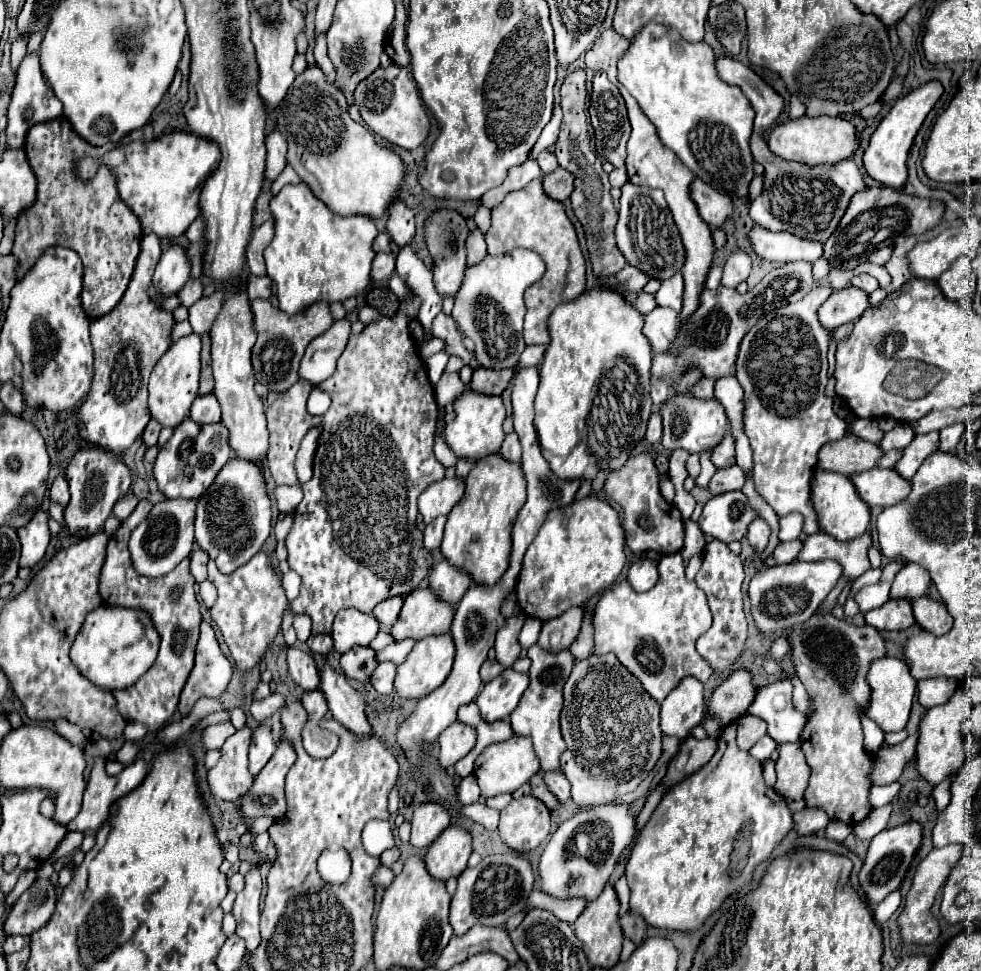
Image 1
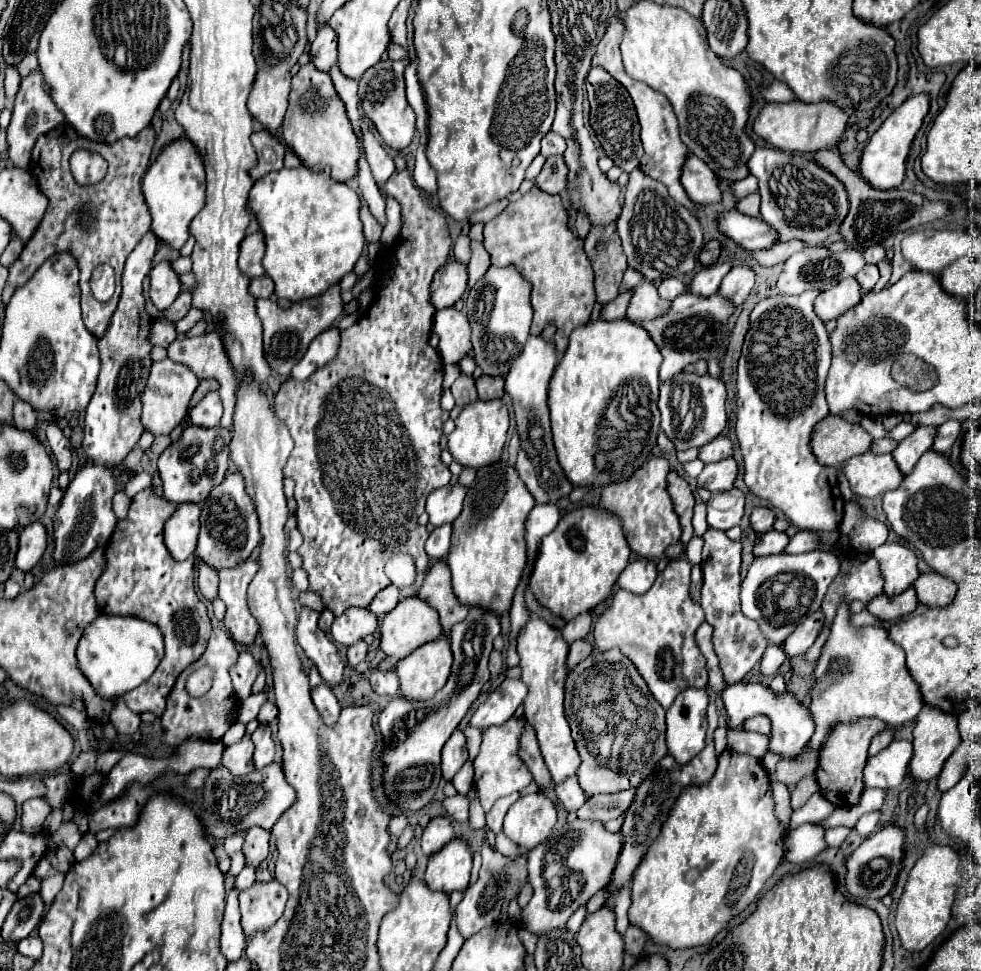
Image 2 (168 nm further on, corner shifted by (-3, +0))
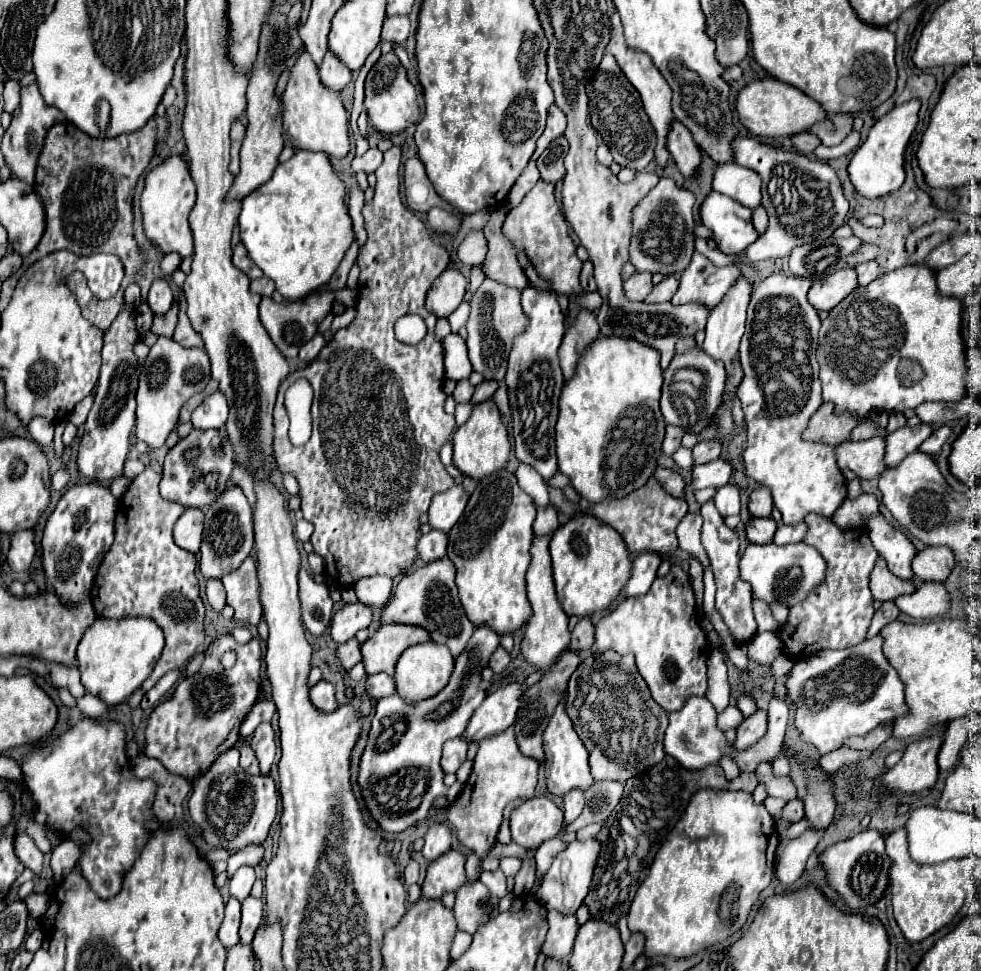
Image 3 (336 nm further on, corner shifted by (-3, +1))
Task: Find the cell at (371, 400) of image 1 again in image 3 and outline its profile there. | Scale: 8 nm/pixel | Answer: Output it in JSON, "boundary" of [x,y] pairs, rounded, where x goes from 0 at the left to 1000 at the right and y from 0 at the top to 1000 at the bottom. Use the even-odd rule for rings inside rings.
{"boundary":[[[400,150],[383,175],[383,200],[369,214],[375,245],[365,262],[367,286],[363,327],[357,336],[340,344],[320,373],[302,381],[285,395],[279,420],[281,478],[287,488],[300,488],[304,492],[310,533],[320,540],[320,550],[316,554],[320,568],[330,575],[334,593],[351,604],[361,601],[363,595],[369,595],[371,591],[391,591],[402,595],[410,585],[418,585],[426,577],[424,558],[428,554],[428,529],[436,527],[442,509],[453,507],[463,498],[463,492],[457,490],[446,472],[449,461],[459,455],[465,437],[463,428],[453,422],[457,410],[451,402],[453,358],[442,346],[444,325],[432,315],[436,297],[457,274],[457,260],[446,247],[440,247],[434,231],[410,210],[406,173],[408,152]],[[414,323],[428,323],[436,336],[432,350],[422,356],[406,352],[402,346],[402,332]],[[304,389],[316,391],[320,400],[320,443],[310,459],[298,459],[294,451],[294,426],[290,420],[290,404],[298,391]]]}

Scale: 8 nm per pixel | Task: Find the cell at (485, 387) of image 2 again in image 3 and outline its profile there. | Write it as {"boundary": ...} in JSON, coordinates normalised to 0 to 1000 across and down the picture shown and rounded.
{"boundary":[[[491,393],[489,398],[485,398],[485,404],[481,408],[481,416],[489,416],[493,412],[499,412],[504,408],[506,400],[508,400],[506,393]]]}

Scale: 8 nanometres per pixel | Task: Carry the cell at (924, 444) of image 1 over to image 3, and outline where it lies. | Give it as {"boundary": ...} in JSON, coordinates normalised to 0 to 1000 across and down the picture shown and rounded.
{"boundary":[[[938,437],[934,441],[922,439],[915,441],[913,445],[903,449],[903,468],[901,468],[901,476],[903,480],[913,480],[919,476],[922,470],[926,470],[928,465],[936,463],[936,459],[950,447],[950,439],[946,437]]]}

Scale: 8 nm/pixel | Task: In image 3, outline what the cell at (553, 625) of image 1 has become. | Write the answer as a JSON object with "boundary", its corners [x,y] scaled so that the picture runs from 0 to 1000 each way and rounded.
{"boundary":[[[593,636],[587,647],[583,649],[583,661],[581,669],[591,671],[591,669],[601,669],[606,665],[606,645],[601,636]]]}

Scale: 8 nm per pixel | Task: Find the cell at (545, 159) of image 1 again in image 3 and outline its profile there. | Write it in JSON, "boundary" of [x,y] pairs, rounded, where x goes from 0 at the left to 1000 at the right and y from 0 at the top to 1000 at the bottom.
{"boundary":[[[563,107],[561,113],[559,113],[557,134],[555,134],[555,138],[548,142],[548,152],[546,152],[544,165],[552,159],[552,154],[555,154],[563,144],[567,144],[571,138],[575,138],[575,132],[577,132],[577,119],[575,119],[575,115],[573,115],[567,107]]]}

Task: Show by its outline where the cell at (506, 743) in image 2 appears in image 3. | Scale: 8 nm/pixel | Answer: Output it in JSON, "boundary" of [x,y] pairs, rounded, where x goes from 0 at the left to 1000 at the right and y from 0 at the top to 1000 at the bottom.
{"boundary":[[[522,750],[514,752],[514,756],[508,756],[506,760],[495,760],[487,768],[489,770],[483,781],[481,797],[467,822],[459,828],[459,834],[453,834],[453,838],[457,849],[463,849],[467,865],[487,884],[491,884],[506,869],[506,859],[512,849],[512,836],[516,828],[526,822],[544,820],[548,805],[548,785],[544,781],[536,781],[528,772]]]}

